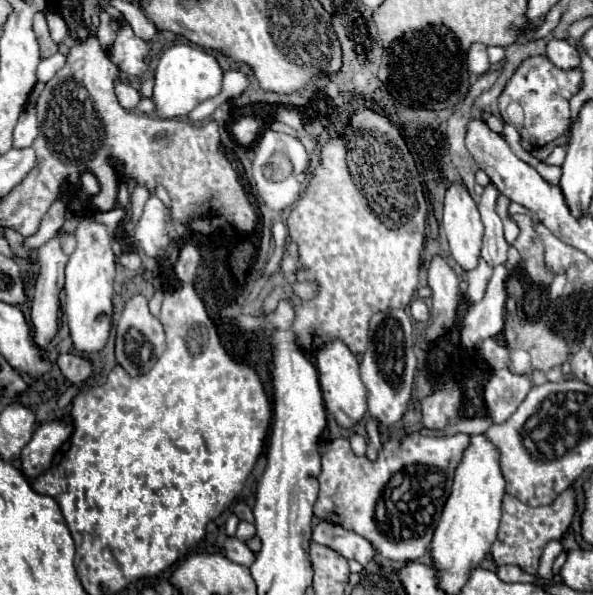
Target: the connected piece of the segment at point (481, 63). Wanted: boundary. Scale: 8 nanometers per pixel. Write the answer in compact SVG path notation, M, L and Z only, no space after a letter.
M474 43L468 51L468 69L476 75L484 75L490 69L490 61L488 61L488 53L486 53L486 45L482 43Z

